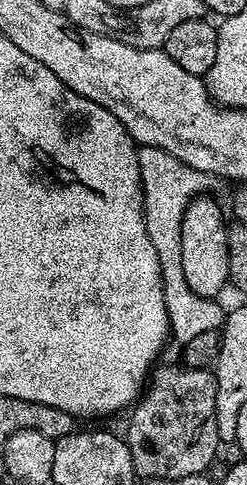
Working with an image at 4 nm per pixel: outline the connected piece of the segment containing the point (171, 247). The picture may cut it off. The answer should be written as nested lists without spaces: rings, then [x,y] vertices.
[[[142,146],[138,149],[138,164],[144,189],[144,223],[146,232],[154,240],[154,252],[158,252],[160,278],[164,281],[164,299],[168,309],[170,338],[177,347],[183,348],[190,340],[194,340],[198,329],[196,323],[196,293],[186,282],[182,270],[182,216],[194,198],[199,198],[210,183],[209,175],[198,172],[182,160],[170,156],[170,152],[162,152],[162,148]]]

